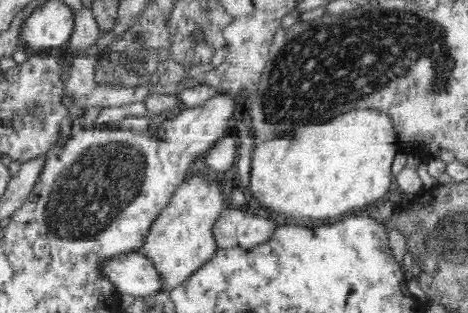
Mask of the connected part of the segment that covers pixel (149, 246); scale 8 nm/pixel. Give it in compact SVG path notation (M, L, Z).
M200 172L187 175L174 191L170 202L154 221L151 236L143 249L143 254L148 255L160 270L164 280L164 291L170 292L180 283L186 282L221 249L215 229L220 216L228 207L222 175L216 175L214 178L204 176Z

